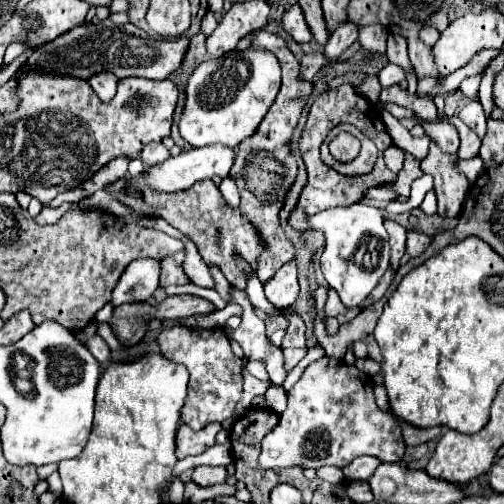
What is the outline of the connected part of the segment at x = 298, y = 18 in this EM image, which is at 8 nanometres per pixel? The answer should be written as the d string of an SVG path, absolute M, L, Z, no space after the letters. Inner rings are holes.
M293 5L285 15L283 15L283 29L293 37L293 41L297 43L309 43L311 35L309 35L309 27L305 27L305 19L299 11L297 5Z

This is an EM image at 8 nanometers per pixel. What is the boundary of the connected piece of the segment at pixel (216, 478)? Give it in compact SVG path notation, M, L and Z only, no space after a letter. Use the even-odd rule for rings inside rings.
M195 467L191 481L199 487L209 487L209 485L217 485L223 483L227 479L225 467Z

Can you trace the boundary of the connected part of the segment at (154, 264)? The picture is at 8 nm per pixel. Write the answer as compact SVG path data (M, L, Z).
M137 259L133 261L117 281L113 289L111 305L141 303L147 301L159 287L159 261L157 259Z

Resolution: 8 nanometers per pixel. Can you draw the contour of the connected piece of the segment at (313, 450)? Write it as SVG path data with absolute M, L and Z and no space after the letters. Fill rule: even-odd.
M323 357L315 363L311 363L303 377L293 385L289 391L289 407L279 417L279 423L273 431L269 431L261 443L261 457L259 463L265 469L273 467L313 467L319 469L323 465L333 467L345 467L353 459L361 455L373 455L381 459L383 463L401 461L405 453L405 443L401 437L401 425L389 411L381 411L373 397L373 383L371 377L359 371L355 365L329 361L329 357Z

